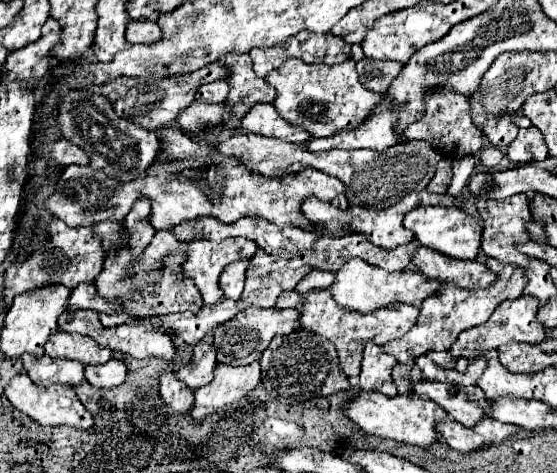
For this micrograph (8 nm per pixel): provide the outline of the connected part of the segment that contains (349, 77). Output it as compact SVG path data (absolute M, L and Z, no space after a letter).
M287 59L265 79L277 91L273 107L279 111L279 115L293 125L311 131L313 137L327 137L341 129L357 127L381 101L381 93L369 91L361 85L353 59L339 65L309 65L299 59Z

